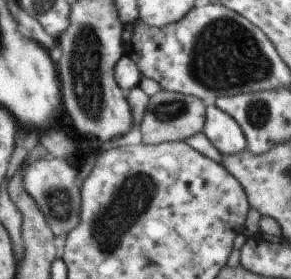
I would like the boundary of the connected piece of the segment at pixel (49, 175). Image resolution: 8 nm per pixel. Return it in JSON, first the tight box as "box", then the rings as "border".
{"box":[22,159,81,235],"border":[[[46,159],[46,161],[35,160],[28,167],[22,165],[23,183],[25,190],[32,195],[46,217],[48,227],[56,235],[71,233],[81,222],[78,217],[78,209],[81,209],[81,195],[78,193],[76,183],[76,169],[70,167],[66,161],[60,159]]]}

